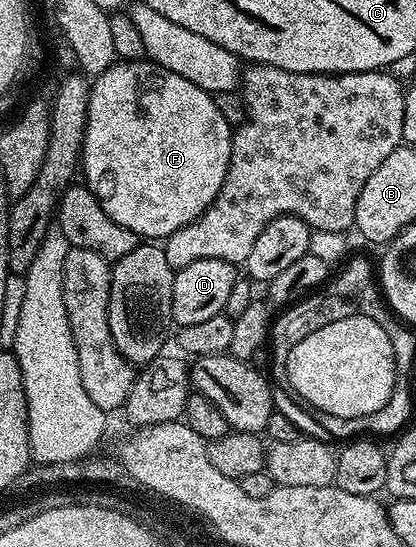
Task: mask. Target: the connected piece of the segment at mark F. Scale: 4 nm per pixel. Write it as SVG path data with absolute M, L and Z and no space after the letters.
M147 58L116 61L100 75L91 80L88 92L88 120L84 134L84 150L82 152L82 175L85 175L86 185L96 194L96 200L110 213L118 225L130 229L144 241L163 241L173 235L178 229L190 225L204 210L216 200L222 189L222 181L226 181L228 166L232 160L233 124L228 124L226 116L220 112L213 96L207 91L198 89L194 81L186 81L186 77L178 77L170 73L170 69L162 69Z

